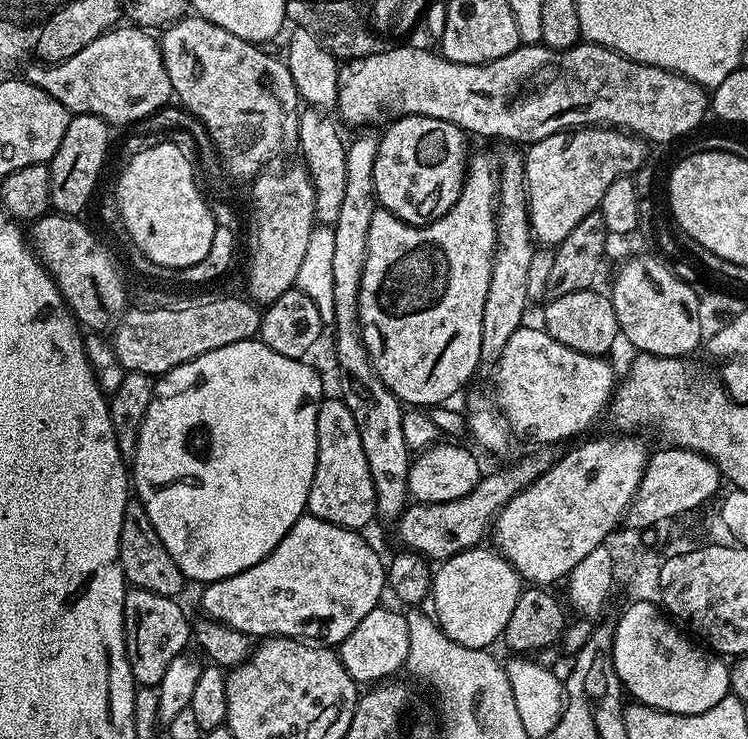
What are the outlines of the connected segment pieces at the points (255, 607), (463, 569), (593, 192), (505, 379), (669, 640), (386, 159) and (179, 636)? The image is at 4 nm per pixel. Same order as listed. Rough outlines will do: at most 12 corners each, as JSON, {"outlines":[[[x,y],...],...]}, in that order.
{"outlines":[[[300,516],[203,589],[253,638],[339,646],[386,592],[359,531]],[[468,548],[433,573],[448,638],[486,650],[524,586],[493,549]],[[607,126],[523,153],[535,243],[561,244],[606,186],[645,163]],[[543,327],[514,330],[494,399],[552,446],[607,409],[618,372]],[[653,601],[614,624],[635,703],[693,716],[730,695],[730,668]],[[393,119],[379,137],[379,207],[407,224],[458,202],[470,151],[458,126]],[[129,587],[124,641],[156,688],[194,628],[179,599]]]}

